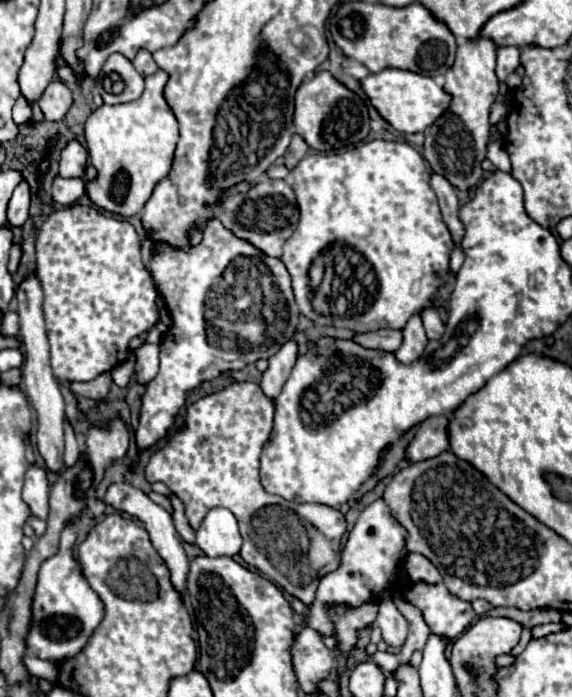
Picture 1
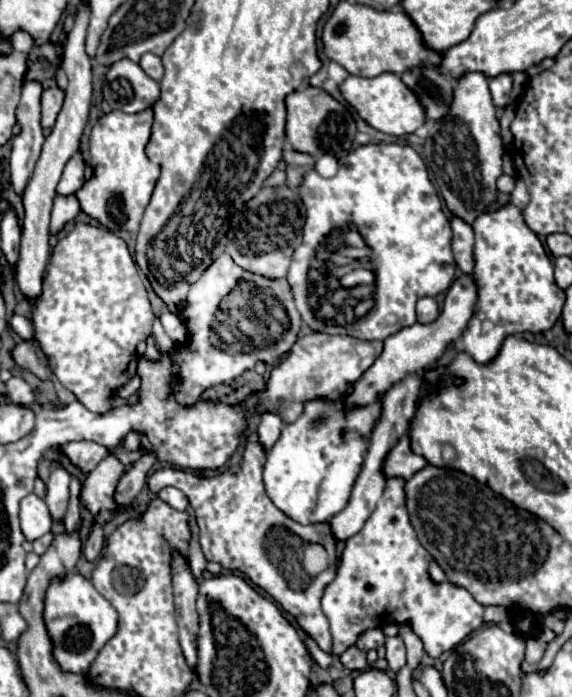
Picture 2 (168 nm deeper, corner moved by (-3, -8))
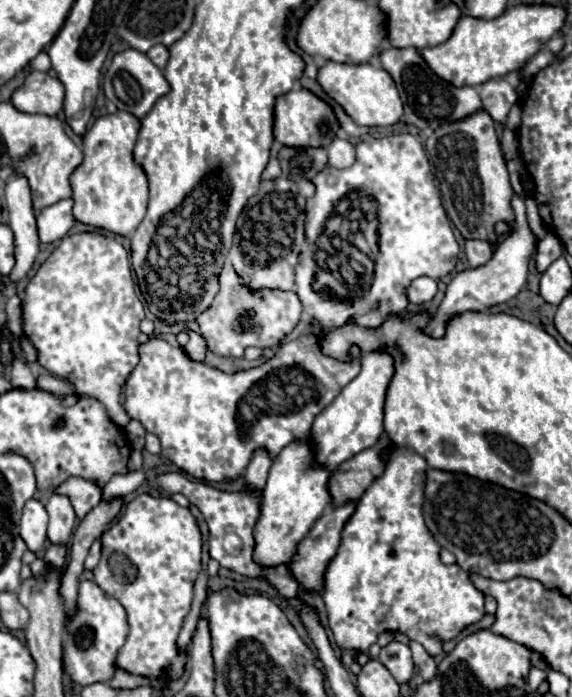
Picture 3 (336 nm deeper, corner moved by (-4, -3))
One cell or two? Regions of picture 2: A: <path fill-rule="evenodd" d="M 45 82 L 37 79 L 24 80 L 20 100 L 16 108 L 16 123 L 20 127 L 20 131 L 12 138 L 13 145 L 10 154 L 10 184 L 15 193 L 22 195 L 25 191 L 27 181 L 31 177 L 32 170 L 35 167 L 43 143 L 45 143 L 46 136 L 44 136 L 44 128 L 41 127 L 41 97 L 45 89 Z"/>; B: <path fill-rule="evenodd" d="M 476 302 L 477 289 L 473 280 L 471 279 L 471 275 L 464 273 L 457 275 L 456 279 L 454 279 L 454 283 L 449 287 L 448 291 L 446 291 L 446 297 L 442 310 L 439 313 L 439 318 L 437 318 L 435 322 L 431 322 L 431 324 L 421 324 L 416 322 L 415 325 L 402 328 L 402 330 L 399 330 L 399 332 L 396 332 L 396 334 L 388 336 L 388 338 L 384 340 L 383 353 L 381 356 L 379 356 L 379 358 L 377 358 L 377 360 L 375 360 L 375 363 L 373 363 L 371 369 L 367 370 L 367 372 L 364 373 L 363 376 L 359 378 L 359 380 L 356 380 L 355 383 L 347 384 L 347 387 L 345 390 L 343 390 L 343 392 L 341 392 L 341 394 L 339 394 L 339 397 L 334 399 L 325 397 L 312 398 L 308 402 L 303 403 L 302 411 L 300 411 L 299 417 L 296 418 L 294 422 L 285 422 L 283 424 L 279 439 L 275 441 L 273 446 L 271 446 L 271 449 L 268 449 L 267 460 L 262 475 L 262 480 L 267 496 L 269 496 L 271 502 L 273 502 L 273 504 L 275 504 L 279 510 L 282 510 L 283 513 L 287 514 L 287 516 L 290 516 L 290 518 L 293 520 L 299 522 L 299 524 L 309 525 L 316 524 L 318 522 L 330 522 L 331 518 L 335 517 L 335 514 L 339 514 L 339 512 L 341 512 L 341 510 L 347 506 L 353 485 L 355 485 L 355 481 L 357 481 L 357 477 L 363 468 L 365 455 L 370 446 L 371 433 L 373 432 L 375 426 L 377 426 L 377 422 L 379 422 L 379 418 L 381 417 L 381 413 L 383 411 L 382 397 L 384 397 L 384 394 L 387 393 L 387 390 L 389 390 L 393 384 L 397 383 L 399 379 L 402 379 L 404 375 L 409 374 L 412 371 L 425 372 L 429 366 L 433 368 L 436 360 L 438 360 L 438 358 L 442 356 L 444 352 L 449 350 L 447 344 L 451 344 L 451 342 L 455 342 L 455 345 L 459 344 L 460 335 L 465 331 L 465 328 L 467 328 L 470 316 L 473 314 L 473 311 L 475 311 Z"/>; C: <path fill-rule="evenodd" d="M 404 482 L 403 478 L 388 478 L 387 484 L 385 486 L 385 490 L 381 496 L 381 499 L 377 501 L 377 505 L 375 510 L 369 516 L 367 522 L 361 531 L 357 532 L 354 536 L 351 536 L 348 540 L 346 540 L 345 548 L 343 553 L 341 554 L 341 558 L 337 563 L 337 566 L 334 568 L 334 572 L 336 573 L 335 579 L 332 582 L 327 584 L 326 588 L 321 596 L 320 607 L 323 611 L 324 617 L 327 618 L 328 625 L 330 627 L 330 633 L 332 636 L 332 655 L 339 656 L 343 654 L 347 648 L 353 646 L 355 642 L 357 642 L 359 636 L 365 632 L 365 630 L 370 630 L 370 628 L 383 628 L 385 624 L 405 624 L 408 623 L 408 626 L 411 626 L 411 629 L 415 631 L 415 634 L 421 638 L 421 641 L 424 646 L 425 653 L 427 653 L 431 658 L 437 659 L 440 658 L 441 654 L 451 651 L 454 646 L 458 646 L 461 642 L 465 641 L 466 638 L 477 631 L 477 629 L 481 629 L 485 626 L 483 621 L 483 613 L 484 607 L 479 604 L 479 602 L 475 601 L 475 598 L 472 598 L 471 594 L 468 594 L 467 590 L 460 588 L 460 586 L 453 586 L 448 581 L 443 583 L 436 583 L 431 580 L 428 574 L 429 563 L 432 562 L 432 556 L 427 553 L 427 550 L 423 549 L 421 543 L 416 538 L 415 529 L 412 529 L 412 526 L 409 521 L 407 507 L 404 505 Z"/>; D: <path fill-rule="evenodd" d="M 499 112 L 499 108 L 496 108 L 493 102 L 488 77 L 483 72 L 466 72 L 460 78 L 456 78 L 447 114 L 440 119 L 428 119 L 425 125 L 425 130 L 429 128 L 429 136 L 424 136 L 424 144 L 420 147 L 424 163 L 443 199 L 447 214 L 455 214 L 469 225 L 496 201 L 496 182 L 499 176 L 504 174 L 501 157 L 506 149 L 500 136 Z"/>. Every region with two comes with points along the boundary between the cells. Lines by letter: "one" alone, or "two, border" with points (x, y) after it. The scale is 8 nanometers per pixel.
A: one
B: two, border (354, 383), (352, 392), (346, 398), (345, 403), (348, 406), (364, 405), (381, 397)
C: one
D: one

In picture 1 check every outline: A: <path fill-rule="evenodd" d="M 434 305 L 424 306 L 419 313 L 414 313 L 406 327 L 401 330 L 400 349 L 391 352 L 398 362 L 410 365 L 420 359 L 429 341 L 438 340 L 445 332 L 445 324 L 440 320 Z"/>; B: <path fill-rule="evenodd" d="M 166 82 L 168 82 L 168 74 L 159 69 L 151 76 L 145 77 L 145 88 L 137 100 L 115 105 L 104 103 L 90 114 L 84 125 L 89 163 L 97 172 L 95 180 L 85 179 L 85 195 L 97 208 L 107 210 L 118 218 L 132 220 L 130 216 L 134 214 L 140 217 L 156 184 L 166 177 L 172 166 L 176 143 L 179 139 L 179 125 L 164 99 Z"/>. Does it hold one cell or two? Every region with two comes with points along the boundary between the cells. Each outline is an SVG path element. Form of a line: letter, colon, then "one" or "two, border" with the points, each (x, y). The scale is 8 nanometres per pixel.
A: two, border (419, 313), (423, 330), (429, 340)
B: one

